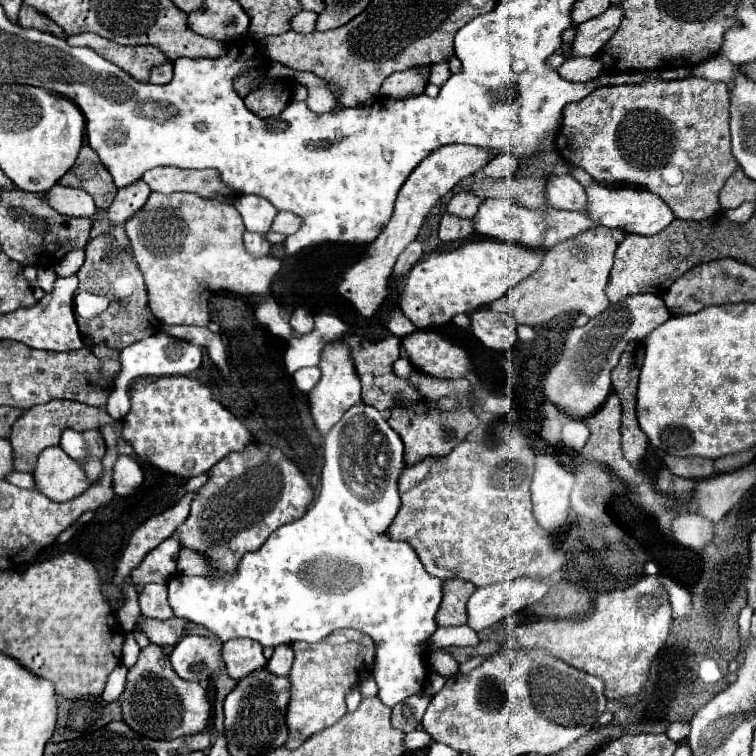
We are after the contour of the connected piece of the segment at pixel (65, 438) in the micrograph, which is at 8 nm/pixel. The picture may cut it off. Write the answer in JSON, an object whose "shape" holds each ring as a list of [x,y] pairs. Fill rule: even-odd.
{"shape":[[[66,429],[62,431],[62,437],[60,437],[60,447],[72,457],[72,459],[84,459],[86,457],[86,443],[82,439],[82,435],[74,429]]]}

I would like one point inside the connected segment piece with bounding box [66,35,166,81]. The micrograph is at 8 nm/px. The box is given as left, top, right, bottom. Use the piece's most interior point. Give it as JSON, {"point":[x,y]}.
{"point":[136,61]}

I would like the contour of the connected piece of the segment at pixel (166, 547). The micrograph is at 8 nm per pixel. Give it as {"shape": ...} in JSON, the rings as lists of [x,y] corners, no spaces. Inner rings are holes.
{"shape":[[[174,535],[166,541],[162,541],[156,549],[152,549],[140,567],[132,571],[132,581],[136,585],[148,585],[148,583],[168,583],[168,577],[174,575],[174,557],[180,553],[182,543]]]}

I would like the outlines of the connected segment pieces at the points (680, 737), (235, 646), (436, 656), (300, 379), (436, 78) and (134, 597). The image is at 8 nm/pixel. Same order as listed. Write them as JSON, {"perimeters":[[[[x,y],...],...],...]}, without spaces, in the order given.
{"perimeters":[[[[672,723],[672,725],[666,729],[666,735],[668,735],[674,743],[682,743],[682,741],[688,737],[688,731],[690,731],[690,725],[688,725],[688,723]]],[[[230,639],[224,643],[224,663],[228,675],[232,679],[242,679],[250,671],[260,667],[260,659],[256,653],[262,655],[262,647],[258,647],[252,639]]],[[[434,649],[430,653],[430,663],[432,663],[432,669],[442,677],[452,677],[458,671],[456,659],[444,649]]],[[[304,367],[294,373],[294,383],[300,391],[308,393],[320,379],[320,369],[318,367]]],[[[442,61],[442,63],[436,63],[436,65],[430,65],[430,75],[428,75],[428,81],[442,87],[450,77],[450,69],[448,69],[448,61]]],[[[126,587],[126,603],[116,611],[116,617],[120,621],[120,625],[124,627],[124,631],[132,631],[134,623],[140,615],[140,607],[138,607],[138,593],[134,587]]]]}

